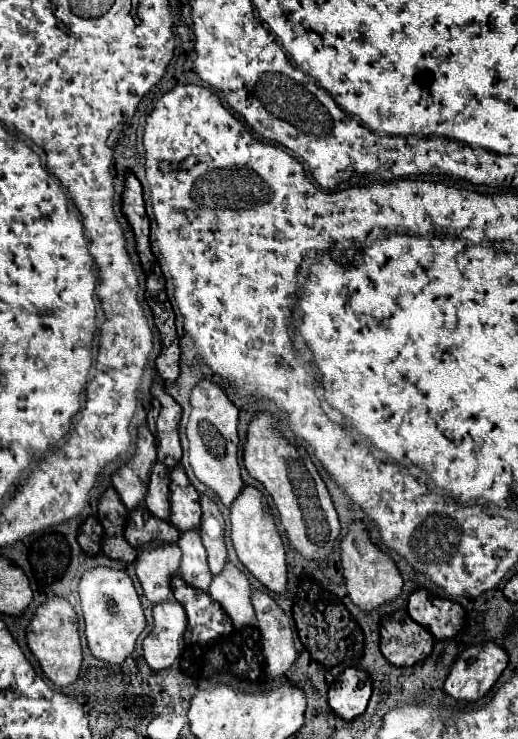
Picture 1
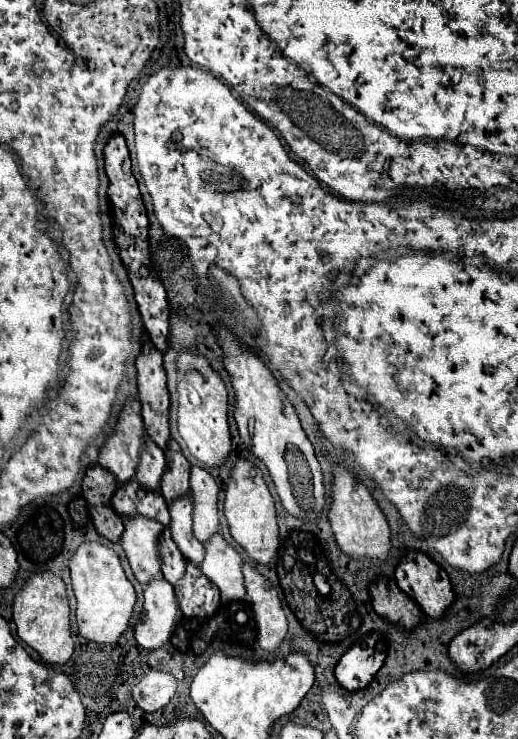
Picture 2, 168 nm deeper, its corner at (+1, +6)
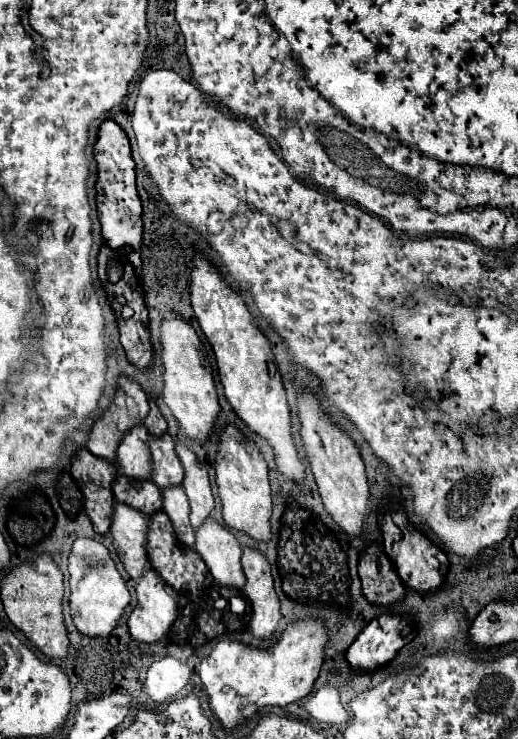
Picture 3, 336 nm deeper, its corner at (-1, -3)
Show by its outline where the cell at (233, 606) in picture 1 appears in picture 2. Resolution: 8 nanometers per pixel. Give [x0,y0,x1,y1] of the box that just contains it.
[201,533,245,601]

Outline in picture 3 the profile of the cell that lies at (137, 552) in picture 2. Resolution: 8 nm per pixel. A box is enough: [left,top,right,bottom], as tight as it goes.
[109,504,149,580]

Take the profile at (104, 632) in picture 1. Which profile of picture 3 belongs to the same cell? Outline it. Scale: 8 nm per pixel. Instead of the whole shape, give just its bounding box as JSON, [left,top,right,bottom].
[69,538,131,638]

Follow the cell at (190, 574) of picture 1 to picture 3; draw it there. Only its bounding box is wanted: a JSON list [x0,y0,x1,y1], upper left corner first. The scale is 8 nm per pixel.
[161,486,195,548]

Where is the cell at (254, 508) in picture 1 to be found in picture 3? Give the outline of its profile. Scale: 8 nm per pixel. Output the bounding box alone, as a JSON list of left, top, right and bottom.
[217,426,271,542]

